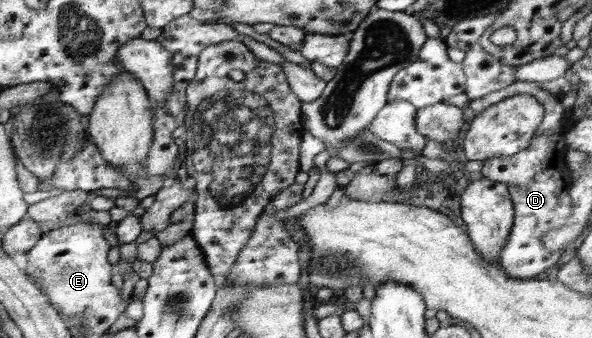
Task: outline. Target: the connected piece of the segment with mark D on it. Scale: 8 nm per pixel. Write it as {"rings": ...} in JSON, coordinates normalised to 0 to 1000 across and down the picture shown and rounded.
{"rings":[[[870,240],[846,266],[823,278],[811,293],[794,293],[792,320],[802,328],[818,325],[865,284],[890,278],[904,287],[921,322],[919,352],[907,379],[895,432],[878,444],[861,464],[840,464],[811,479],[811,494],[819,521],[834,536],[856,541],[861,583],[868,595],[868,663],[856,701],[855,728],[846,740],[843,781],[863,822],[883,828],[912,825],[948,763],[951,737],[927,746],[916,698],[929,680],[951,669],[963,642],[966,592],[961,574],[968,527],[958,506],[953,456],[958,450],[954,396],[968,364],[966,322],[956,322],[948,305],[949,284],[941,284],[917,263],[912,243]]]}

